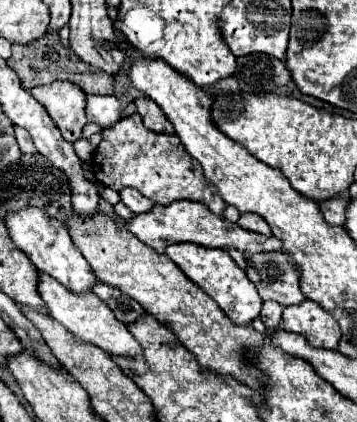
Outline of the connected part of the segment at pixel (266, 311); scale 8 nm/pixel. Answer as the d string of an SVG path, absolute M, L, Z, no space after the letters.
M264 302L262 306L262 312L260 312L260 320L272 328L272 326L278 326L282 322L282 306L278 302Z

